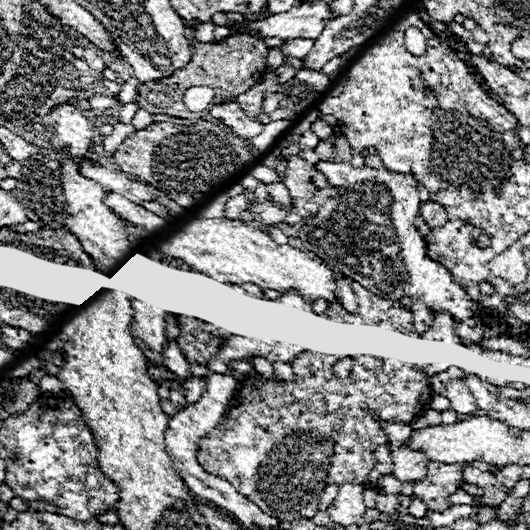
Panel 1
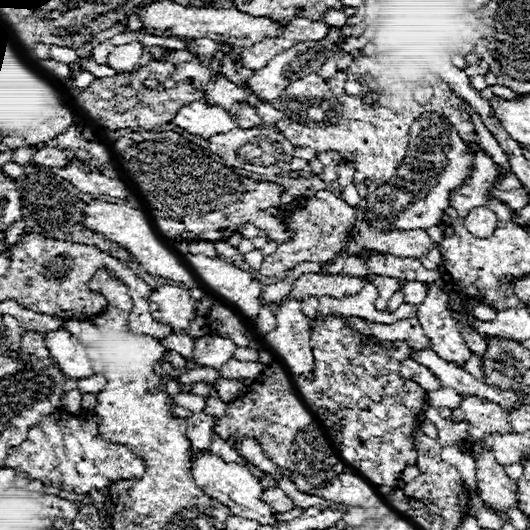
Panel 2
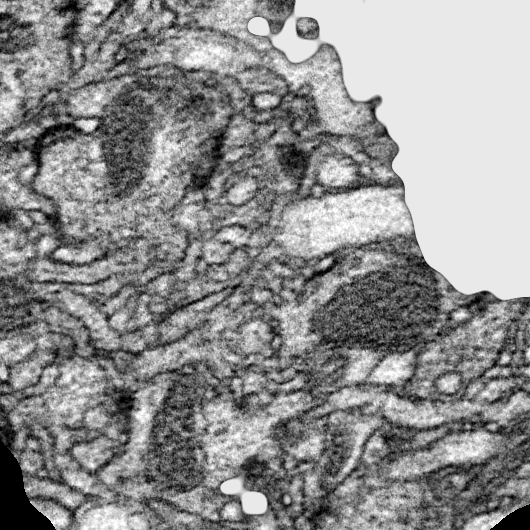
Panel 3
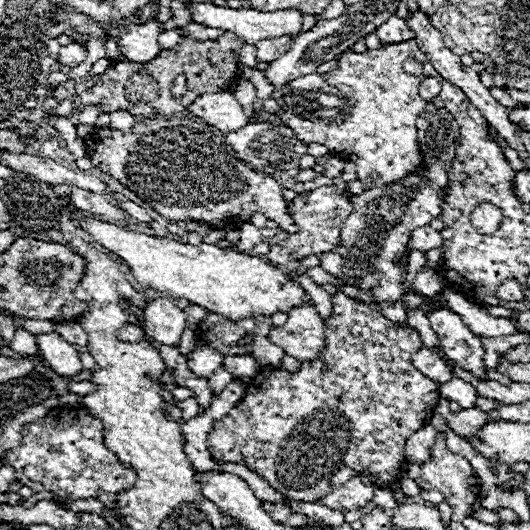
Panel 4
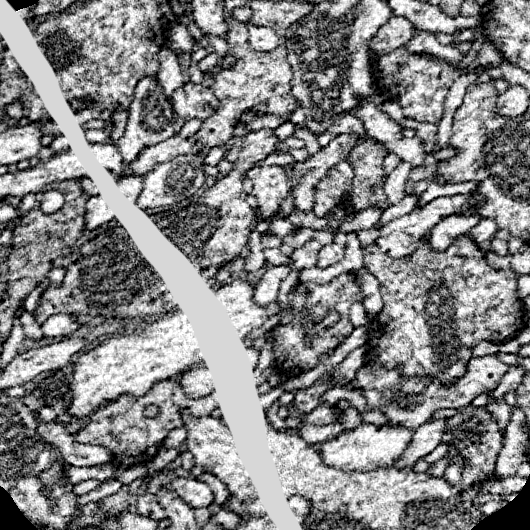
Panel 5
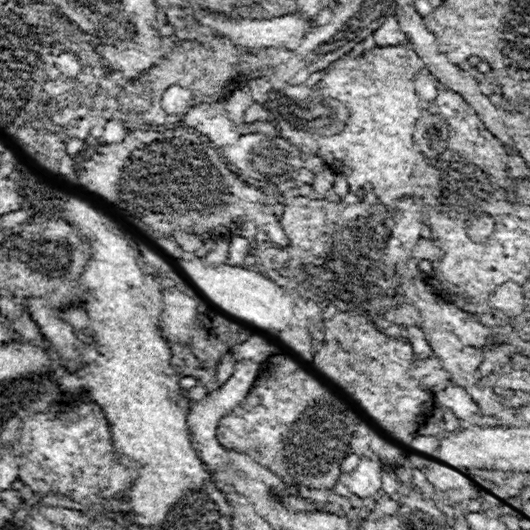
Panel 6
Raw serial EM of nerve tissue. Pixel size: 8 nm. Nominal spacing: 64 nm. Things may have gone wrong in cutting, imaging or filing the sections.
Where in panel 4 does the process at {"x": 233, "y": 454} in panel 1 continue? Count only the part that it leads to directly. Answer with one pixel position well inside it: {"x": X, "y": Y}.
{"x": 353, "y": 409}

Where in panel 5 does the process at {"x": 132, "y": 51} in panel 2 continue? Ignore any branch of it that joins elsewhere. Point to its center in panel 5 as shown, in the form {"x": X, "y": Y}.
{"x": 2, "y": 210}

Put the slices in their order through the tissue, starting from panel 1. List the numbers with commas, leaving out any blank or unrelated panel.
1, 6, 4, 2, 3, 5

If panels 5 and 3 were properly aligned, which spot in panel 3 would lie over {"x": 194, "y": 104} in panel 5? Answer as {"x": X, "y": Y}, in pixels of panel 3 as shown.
{"x": 300, "y": 437}

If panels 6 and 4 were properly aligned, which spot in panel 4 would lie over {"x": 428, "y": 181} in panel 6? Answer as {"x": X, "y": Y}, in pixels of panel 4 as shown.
{"x": 434, "y": 172}

